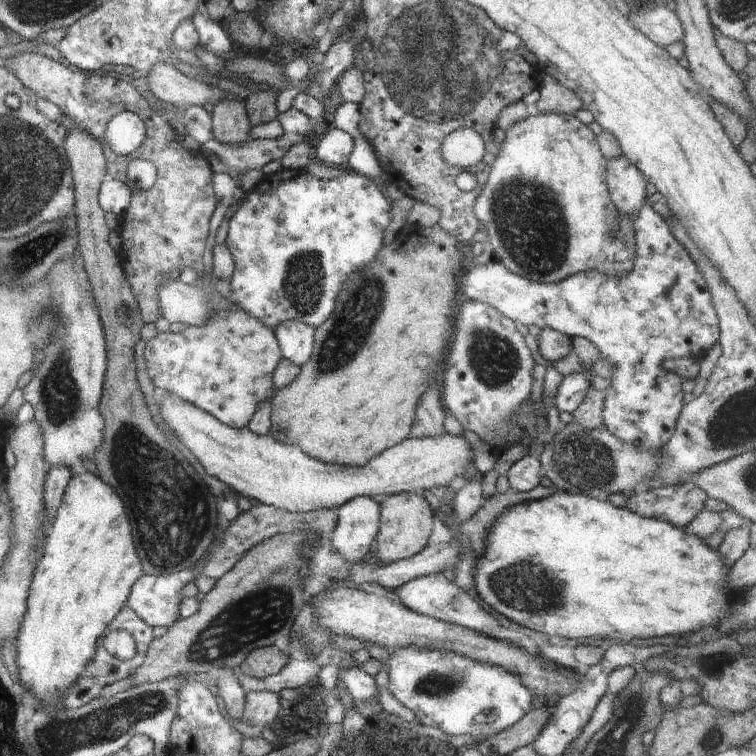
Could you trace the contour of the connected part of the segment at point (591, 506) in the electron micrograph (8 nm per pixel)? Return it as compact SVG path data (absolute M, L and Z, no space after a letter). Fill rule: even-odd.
M568 492L555 493L534 502L514 504L496 518L496 522L488 530L487 543L474 572L474 588L484 602L508 620L526 626L531 631L543 632L545 637L558 635L564 638L602 638L605 642L610 639L614 642L630 642L640 638L644 640L658 636L681 636L722 622L730 612L730 603L736 601L738 596L726 590L728 572L718 551L710 548L703 538L686 534L685 529L680 530L664 520L638 516L635 512L618 505L618 502L599 501L583 494Z

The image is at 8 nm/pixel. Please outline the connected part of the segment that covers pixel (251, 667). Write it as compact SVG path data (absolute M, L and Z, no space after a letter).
M276 645L257 648L246 656L240 668L244 674L259 679L279 673L289 661L288 654L283 653Z

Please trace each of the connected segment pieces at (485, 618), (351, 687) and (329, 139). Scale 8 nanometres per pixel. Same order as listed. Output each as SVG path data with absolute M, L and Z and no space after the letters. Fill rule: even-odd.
M442 573L418 576L418 578L414 578L414 580L410 580L410 582L399 587L397 593L401 604L414 610L414 612L418 612L418 614L426 614L426 616L432 616L436 620L458 624L458 626L468 628L472 632L486 634L490 638L500 638L498 636L498 630L500 630L498 620L492 618L489 612L484 610L476 600L470 598L467 592L458 588L452 581L448 581Z
M358 665L341 667L338 679L345 684L355 702L370 702L372 698L378 700L378 685L374 681L374 677Z
M331 126L313 151L314 156L324 164L346 167L353 148L352 136L339 128Z

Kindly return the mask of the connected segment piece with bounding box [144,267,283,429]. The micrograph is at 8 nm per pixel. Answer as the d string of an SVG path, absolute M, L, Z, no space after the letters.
M204 267L197 273L198 276L194 286L200 286L204 294L224 294L228 296L228 306L216 306L208 312L206 322L200 326L189 325L178 333L168 331L158 333L154 338L146 341L144 347L144 358L146 367L152 382L157 391L172 392L182 400L194 404L217 418L222 424L232 428L246 427L252 420L259 404L265 400L270 400L276 393L273 383L273 372L276 370L283 356L280 352L279 342L276 340L276 332L264 326L258 318L242 310L234 296L230 282L226 278L218 278L216 272L206 270Z

